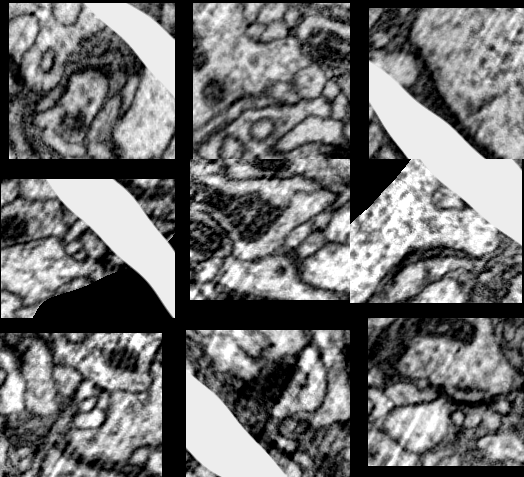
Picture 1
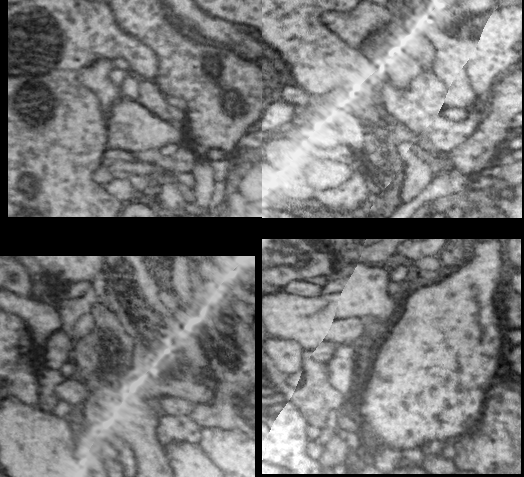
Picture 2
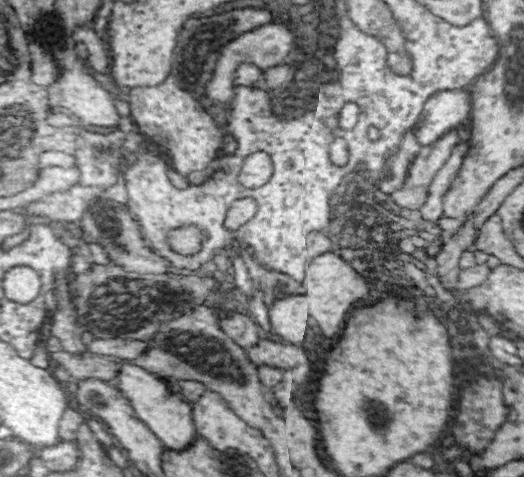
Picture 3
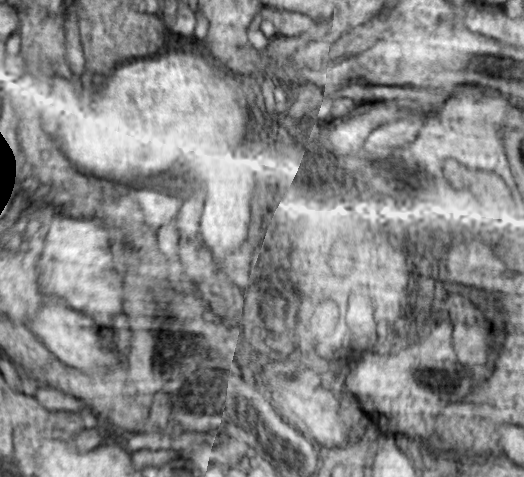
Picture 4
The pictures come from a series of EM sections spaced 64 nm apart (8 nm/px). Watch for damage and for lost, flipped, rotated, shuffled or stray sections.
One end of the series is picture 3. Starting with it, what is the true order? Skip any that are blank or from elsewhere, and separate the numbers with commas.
3, 4, 1, 2

